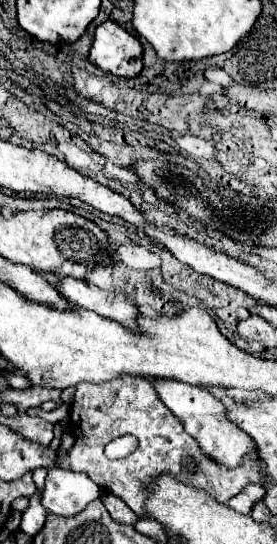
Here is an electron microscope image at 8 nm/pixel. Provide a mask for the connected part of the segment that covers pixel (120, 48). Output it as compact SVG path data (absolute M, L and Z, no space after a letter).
M105 21L95 31L89 61L109 75L129 79L141 73L141 55L141 43L133 35L115 21Z

